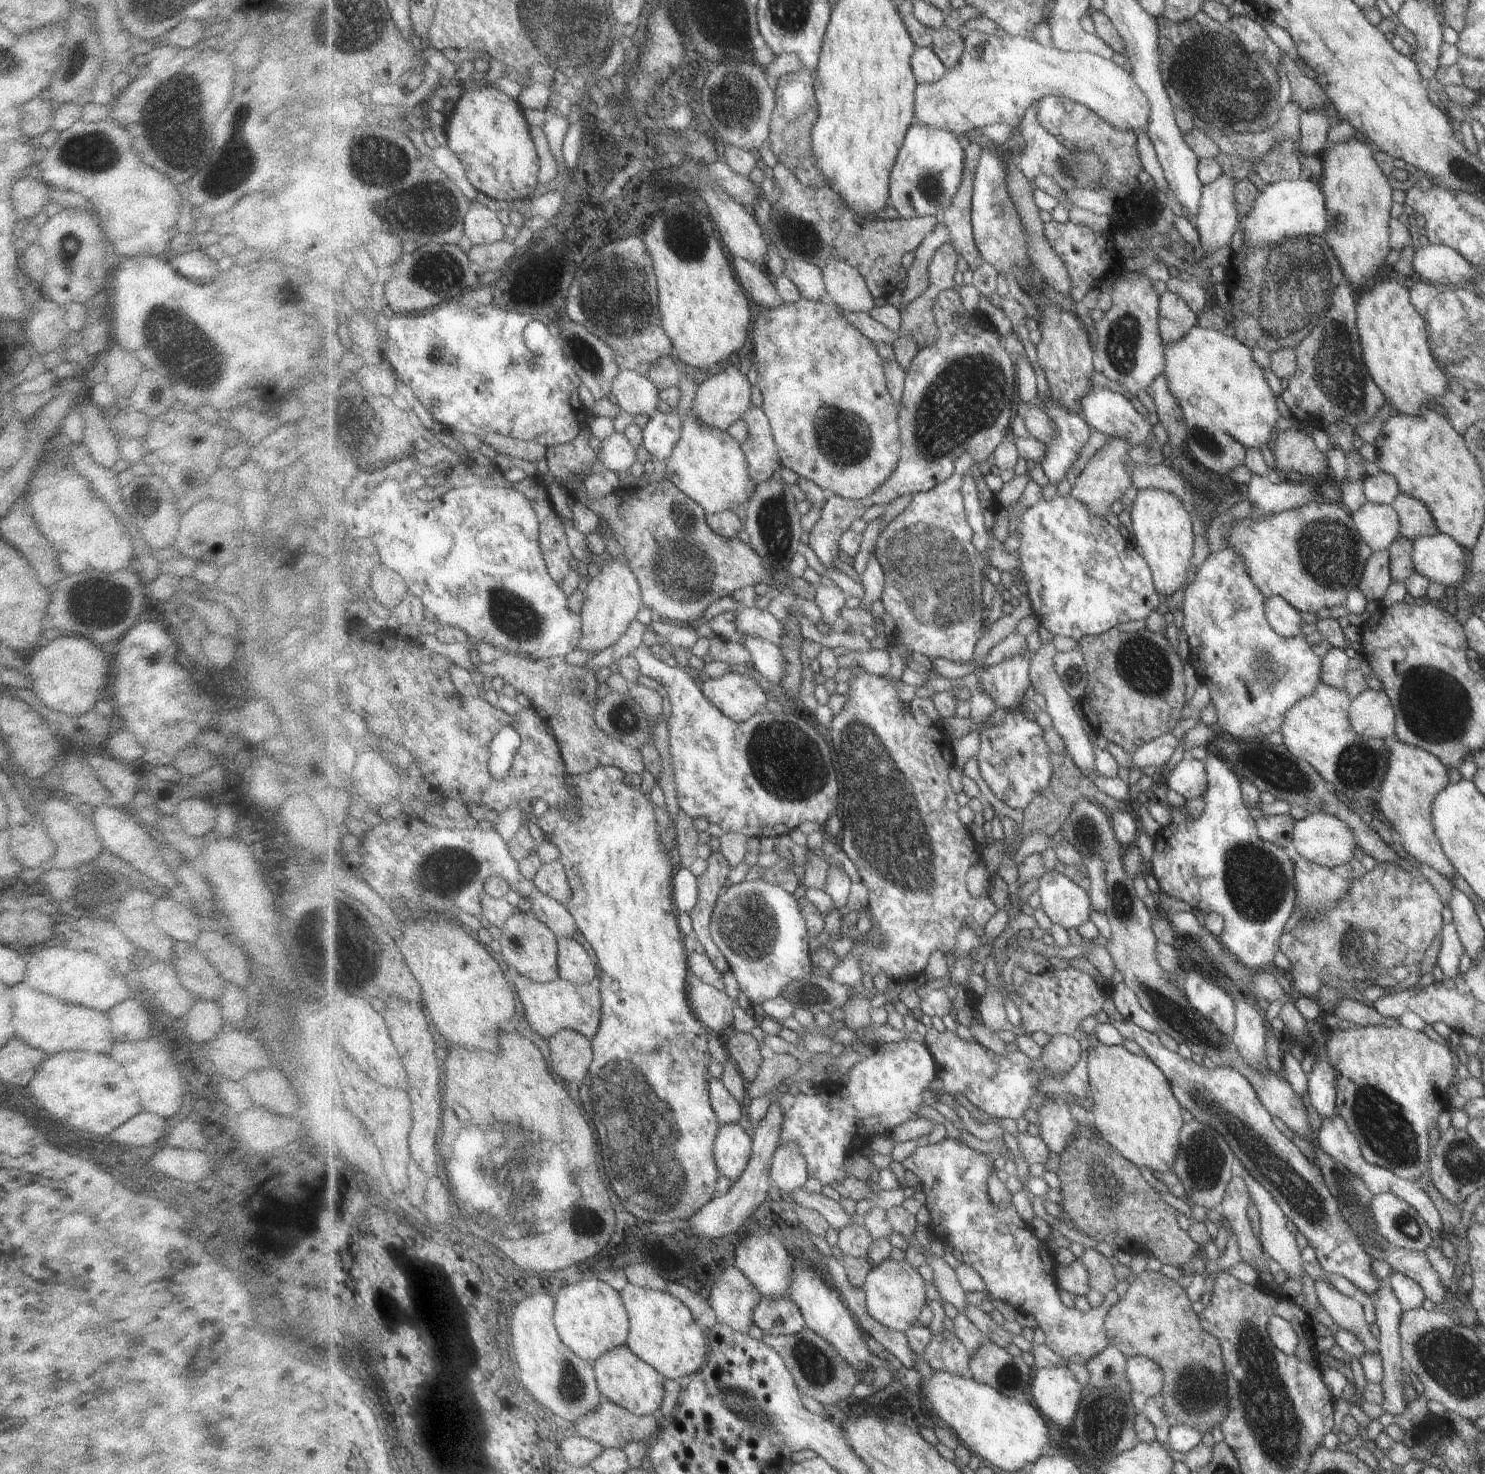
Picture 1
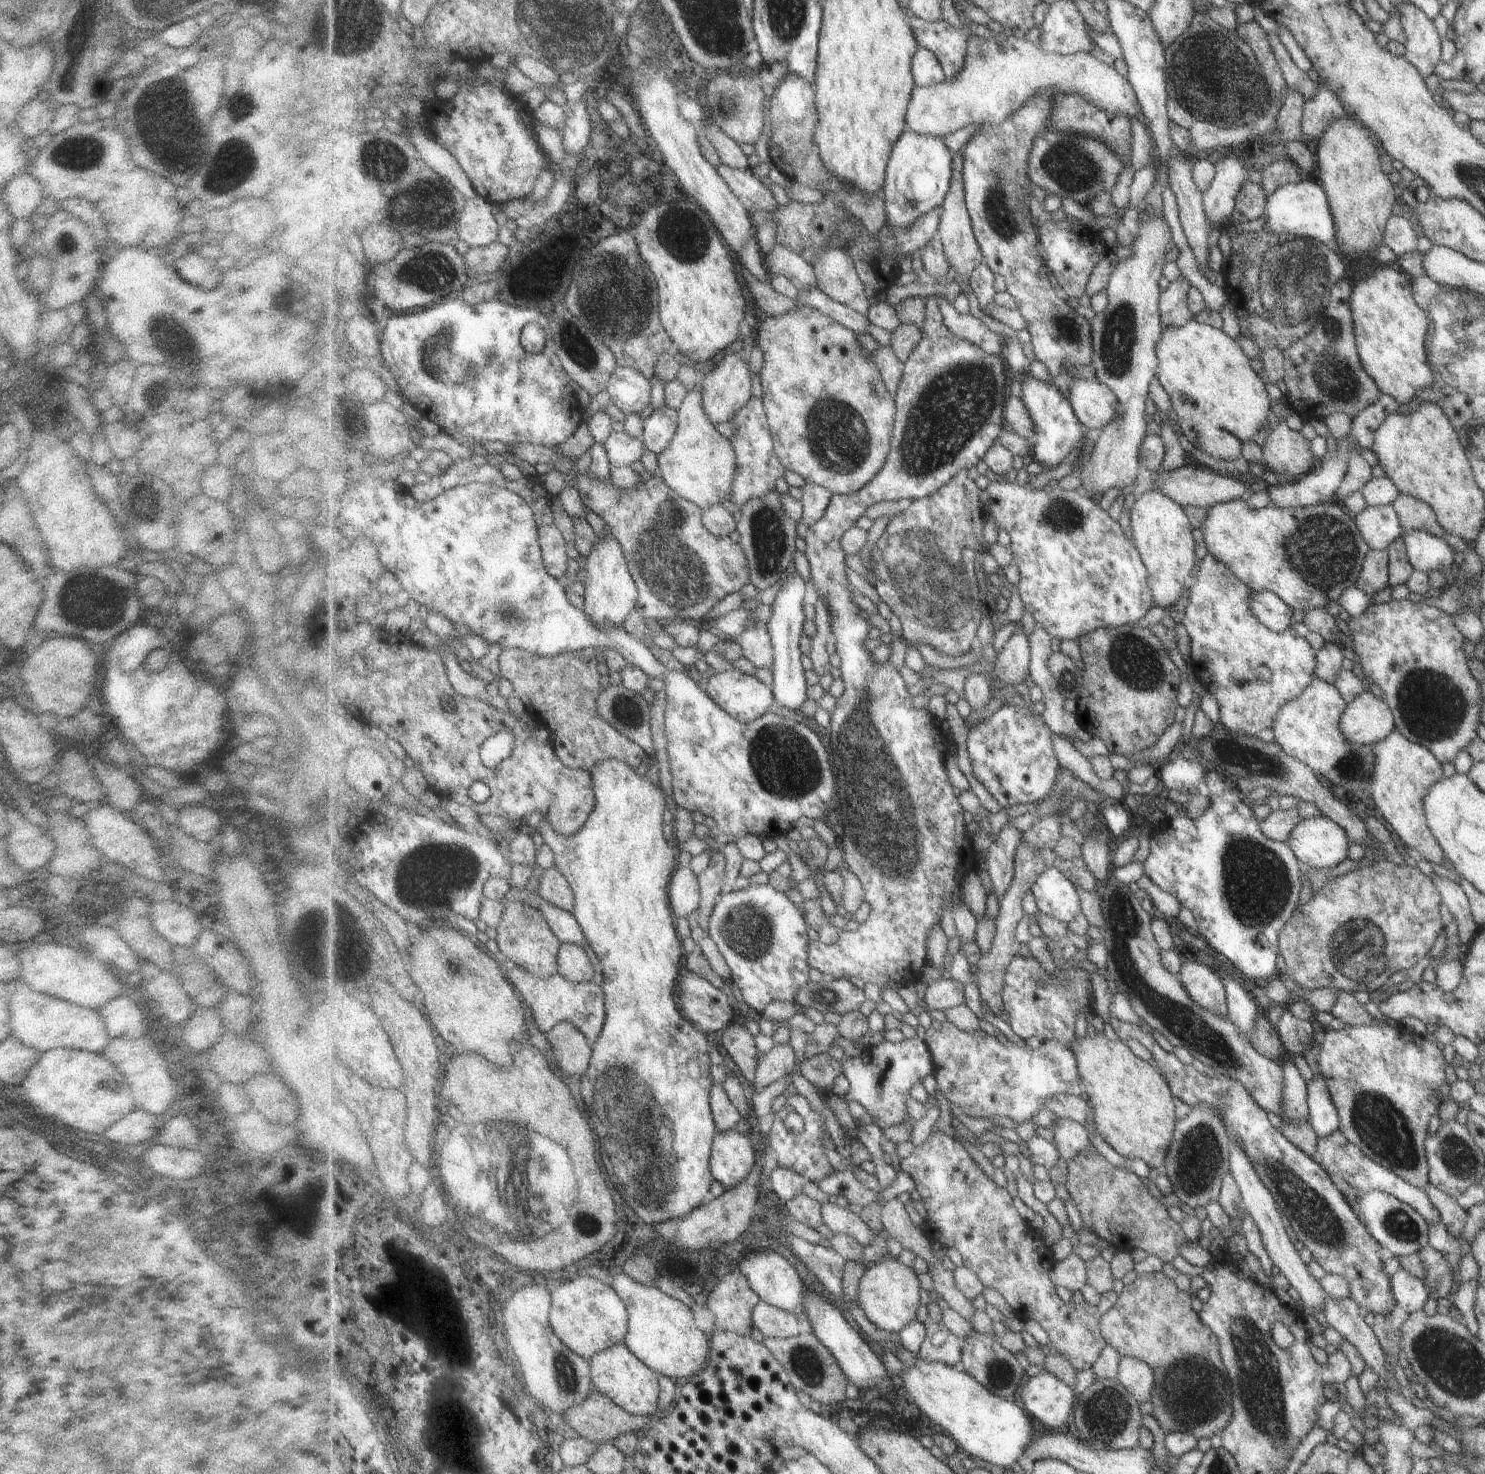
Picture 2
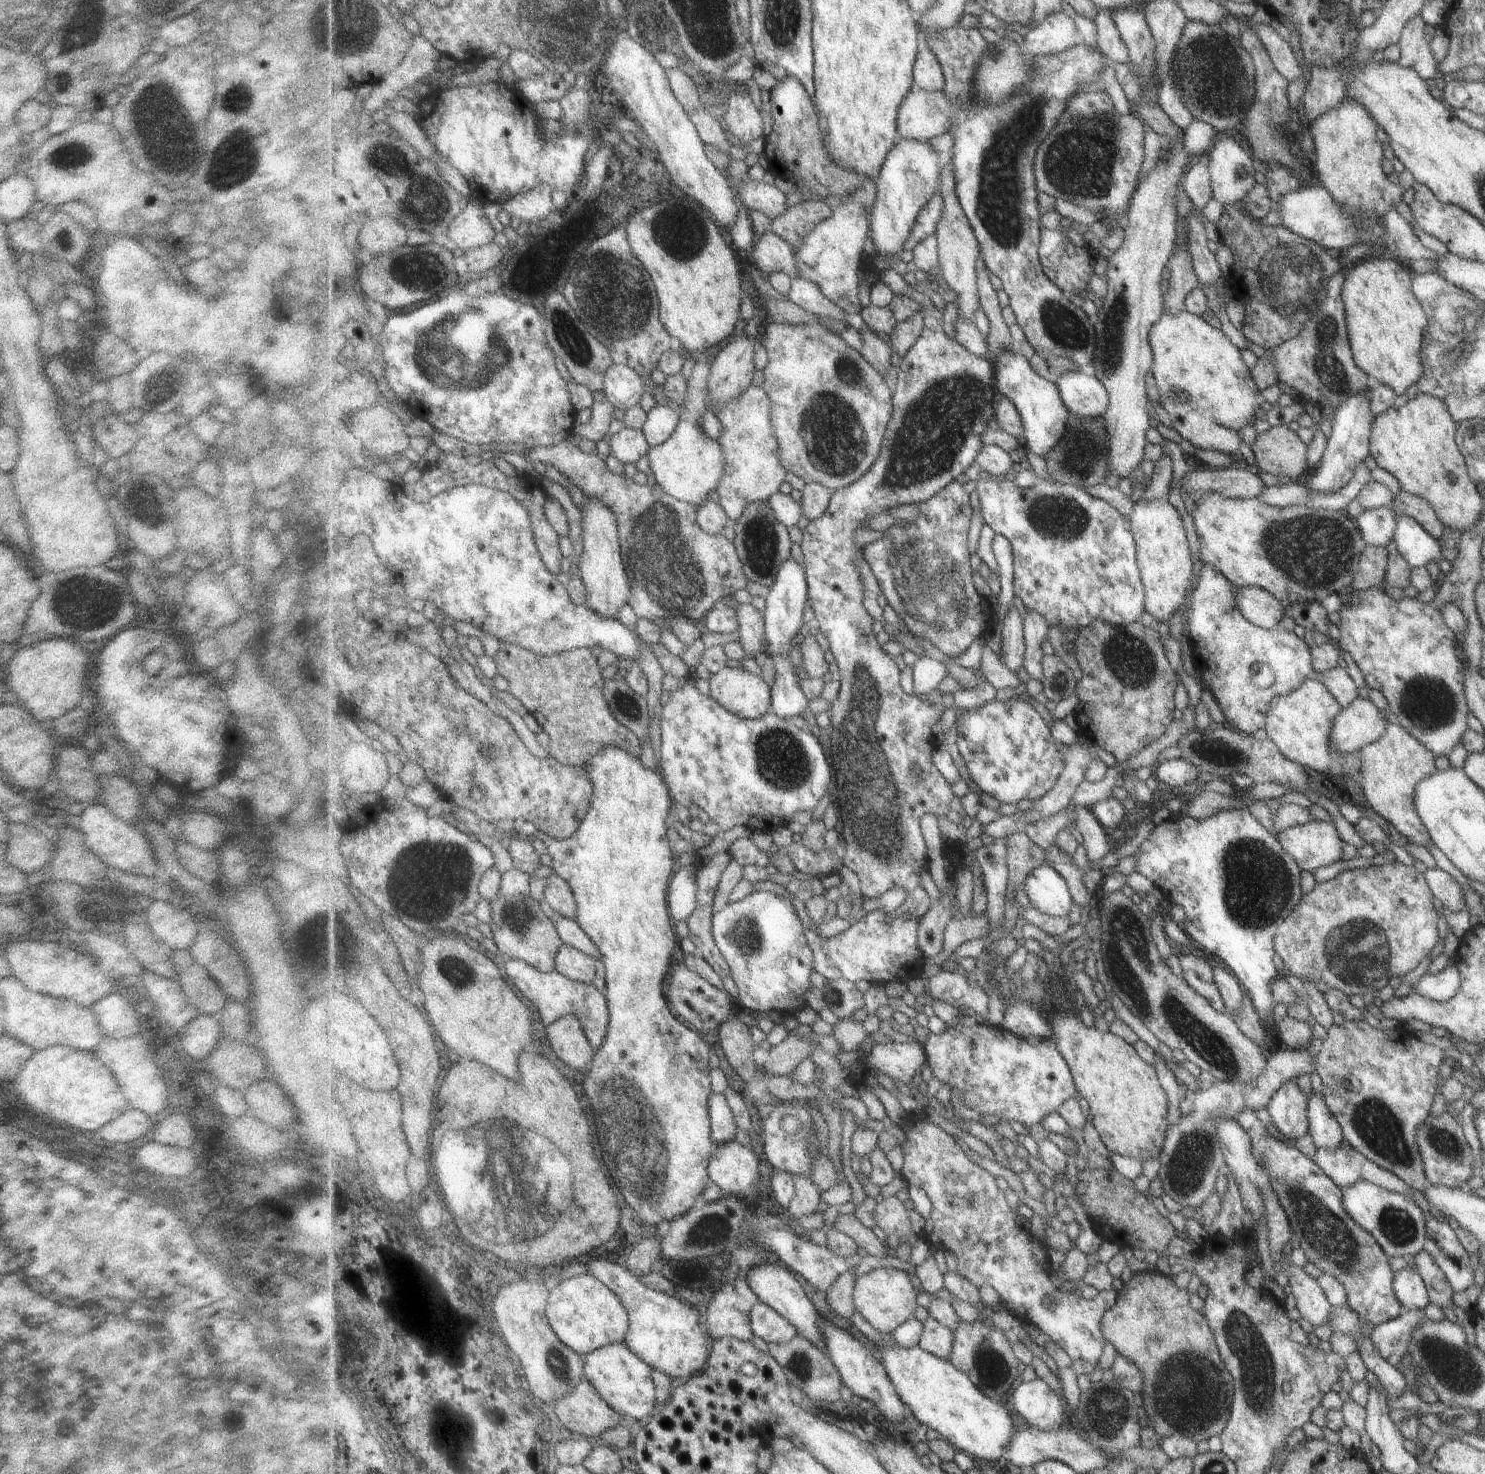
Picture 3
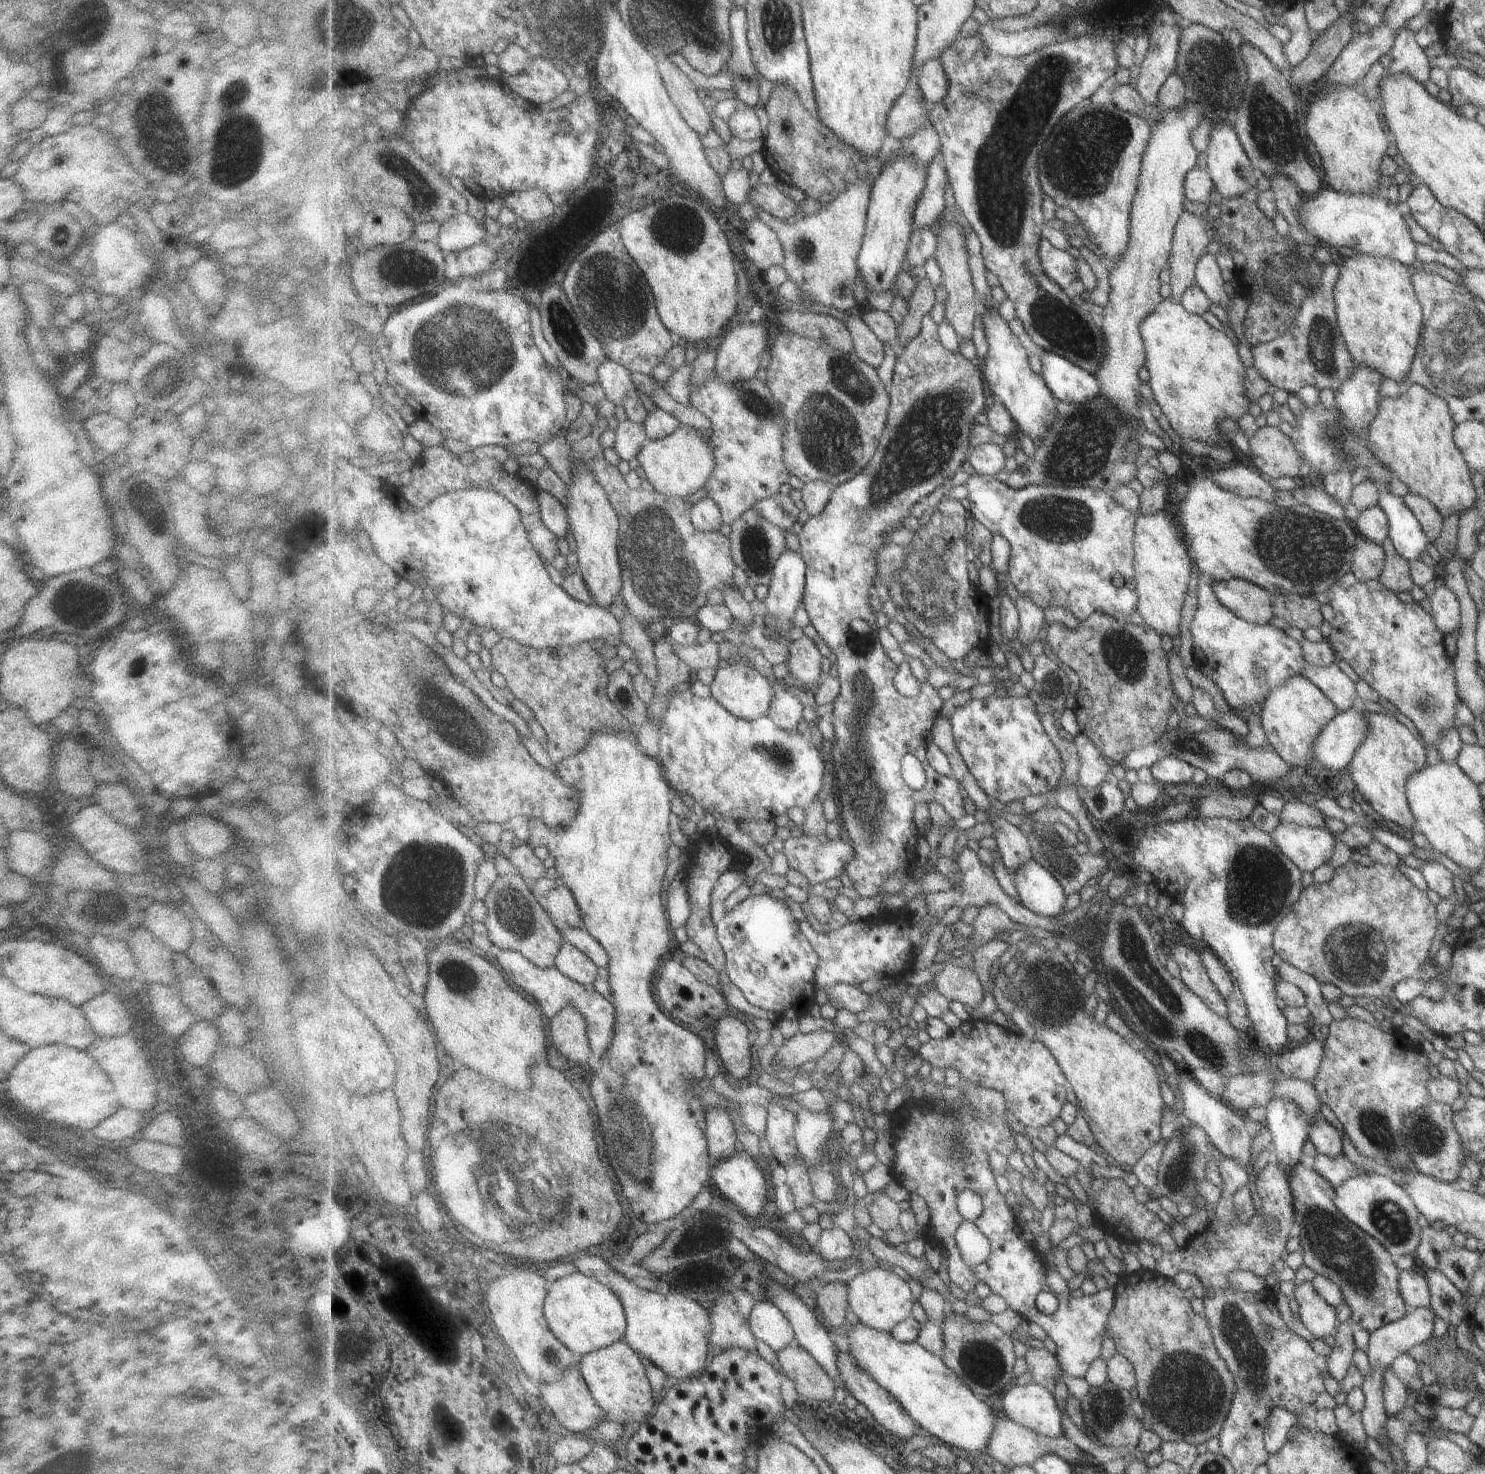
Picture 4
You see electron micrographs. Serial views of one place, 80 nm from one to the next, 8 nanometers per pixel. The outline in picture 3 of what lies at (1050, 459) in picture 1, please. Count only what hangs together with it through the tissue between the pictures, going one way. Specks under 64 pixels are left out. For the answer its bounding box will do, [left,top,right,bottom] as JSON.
[991,348,1070,456]

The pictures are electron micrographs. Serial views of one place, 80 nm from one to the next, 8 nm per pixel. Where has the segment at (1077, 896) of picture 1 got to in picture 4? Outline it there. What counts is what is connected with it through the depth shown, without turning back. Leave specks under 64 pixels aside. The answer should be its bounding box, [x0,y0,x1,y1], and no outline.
[1012,861,1067,918]

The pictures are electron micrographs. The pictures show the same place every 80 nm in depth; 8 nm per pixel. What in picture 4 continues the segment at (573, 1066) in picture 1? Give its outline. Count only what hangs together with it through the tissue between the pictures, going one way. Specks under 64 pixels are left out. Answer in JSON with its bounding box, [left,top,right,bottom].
[549,1006,594,1068]

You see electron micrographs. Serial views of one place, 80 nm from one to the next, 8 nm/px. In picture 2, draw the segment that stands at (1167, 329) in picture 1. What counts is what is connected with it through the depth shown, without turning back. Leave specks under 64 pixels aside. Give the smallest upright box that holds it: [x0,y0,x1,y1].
[1160,272,1196,327]

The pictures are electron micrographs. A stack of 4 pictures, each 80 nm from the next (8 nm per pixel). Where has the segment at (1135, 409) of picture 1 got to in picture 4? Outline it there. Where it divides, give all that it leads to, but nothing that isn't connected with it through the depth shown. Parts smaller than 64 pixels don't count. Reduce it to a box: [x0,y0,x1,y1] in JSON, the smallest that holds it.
[1037,348,1103,404]

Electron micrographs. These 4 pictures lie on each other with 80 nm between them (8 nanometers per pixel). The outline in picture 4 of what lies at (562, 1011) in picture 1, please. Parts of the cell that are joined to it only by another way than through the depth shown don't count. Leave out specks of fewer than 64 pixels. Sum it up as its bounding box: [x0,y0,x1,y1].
[493,948,617,1058]

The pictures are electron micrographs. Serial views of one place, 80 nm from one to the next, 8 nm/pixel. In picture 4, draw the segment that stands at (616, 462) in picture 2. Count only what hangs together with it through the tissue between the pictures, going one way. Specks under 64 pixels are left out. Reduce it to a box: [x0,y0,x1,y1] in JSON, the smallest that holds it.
[612,419,648,462]

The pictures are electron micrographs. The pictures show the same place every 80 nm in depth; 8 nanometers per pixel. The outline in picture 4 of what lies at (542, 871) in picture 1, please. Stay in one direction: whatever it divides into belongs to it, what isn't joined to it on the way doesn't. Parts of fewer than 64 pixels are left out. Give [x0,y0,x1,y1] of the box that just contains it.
[545,882,584,928]

